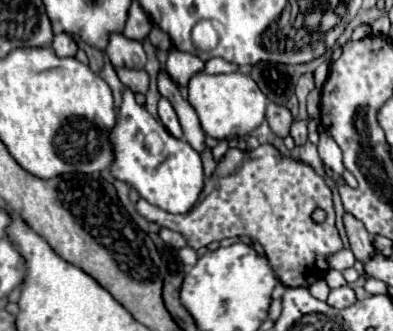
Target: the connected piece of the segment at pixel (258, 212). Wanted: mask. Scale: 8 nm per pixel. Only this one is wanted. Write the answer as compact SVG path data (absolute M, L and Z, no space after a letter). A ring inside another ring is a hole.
M260 144L254 150L228 148L228 152L216 164L216 170L212 172L212 176L206 178L206 184L204 184L204 190L200 196L202 196L202 200L186 214L164 212L162 208L152 206L142 198L138 200L136 208L146 220L156 222L164 228L170 228L174 232L180 232L186 238L186 244L194 250L208 246L210 242L220 242L220 240L232 238L232 236L246 236L250 240L256 240L258 244L262 244L276 278L284 286L292 286L292 288L308 288L312 284L308 280L312 276L318 276L320 272L324 272L324 276L326 276L326 272L330 270L330 264L328 264L330 256L344 248L340 234L336 230L336 224L334 224L332 190L328 188L326 180L310 164L280 154L278 148L274 148L272 144ZM314 208L326 210L328 218L324 224L314 224L310 220L310 214Z

